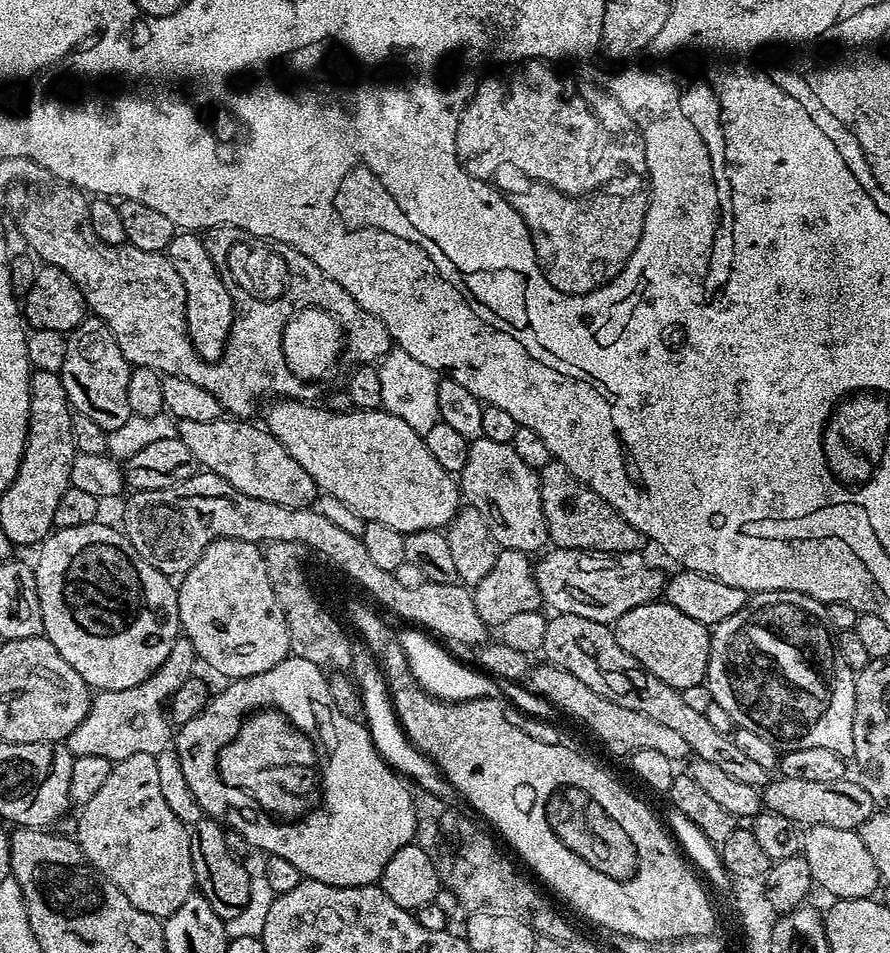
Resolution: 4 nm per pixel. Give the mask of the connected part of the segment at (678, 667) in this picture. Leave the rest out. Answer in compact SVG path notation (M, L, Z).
M667 602L634 606L634 610L626 610L626 614L616 620L614 631L618 646L622 646L622 650L626 650L630 658L650 670L654 678L662 678L662 682L678 689L705 683L710 632L705 625L682 614L682 610Z

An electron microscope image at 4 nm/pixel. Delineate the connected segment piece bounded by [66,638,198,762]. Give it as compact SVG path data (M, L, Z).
M179 638L173 644L169 657L158 666L152 676L146 678L138 686L131 686L124 690L97 691L92 697L92 707L88 709L88 716L85 718L82 727L76 728L70 733L66 741L72 757L89 756L90 758L106 758L110 761L125 760L134 758L134 754L150 754L159 757L160 752L169 751L170 745L174 740L174 728L170 723L169 717L162 711L160 713L160 703L162 705L171 698L180 686L187 679L194 676L198 657L194 646L187 638Z

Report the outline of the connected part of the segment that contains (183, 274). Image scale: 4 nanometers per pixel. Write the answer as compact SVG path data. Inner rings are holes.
M192 230L177 231L166 249L166 255L170 266L178 270L178 278L182 278L182 286L186 286L188 336L192 339L192 345L196 347L197 353L208 354L204 352L214 351L216 343L219 340L221 343L222 334L232 330L234 297L228 292L228 286L216 269L216 263L210 258L208 245L203 235Z

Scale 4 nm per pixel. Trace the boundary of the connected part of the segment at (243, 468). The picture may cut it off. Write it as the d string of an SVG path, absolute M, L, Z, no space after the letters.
M221 418L206 422L177 419L176 436L194 454L201 469L230 482L234 490L242 490L242 494L250 498L262 498L262 502L278 502L278 506L291 508L315 505L318 489L314 478L294 462L286 446L282 446L267 427L260 425L259 428L252 422L248 418Z

